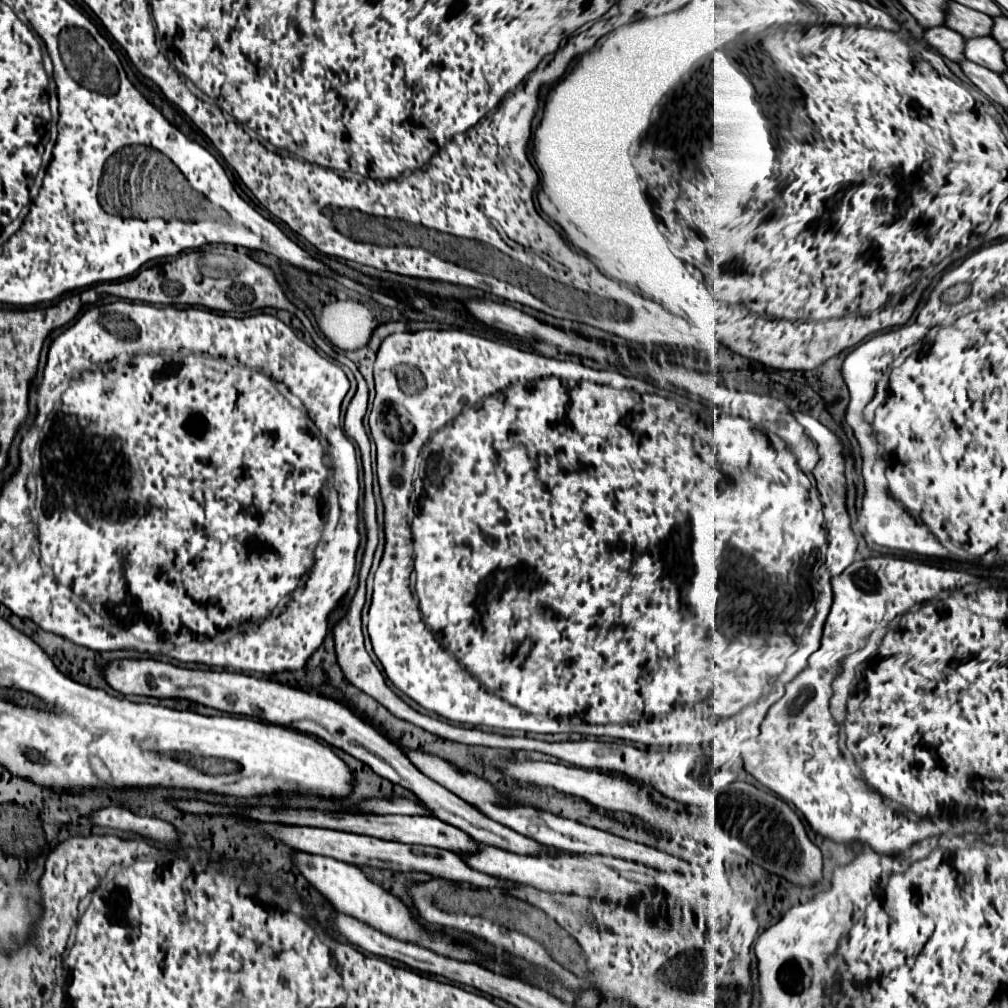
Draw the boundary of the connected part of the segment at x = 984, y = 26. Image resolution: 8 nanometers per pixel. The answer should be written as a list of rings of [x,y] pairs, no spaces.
[[[951,2],[947,10],[947,26],[963,36],[989,36],[989,24],[993,24],[991,16],[971,10],[963,4]]]

